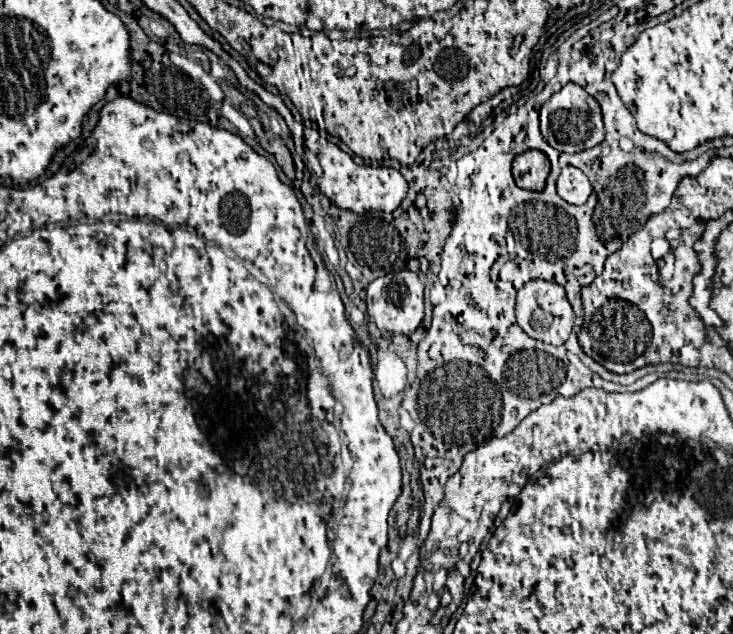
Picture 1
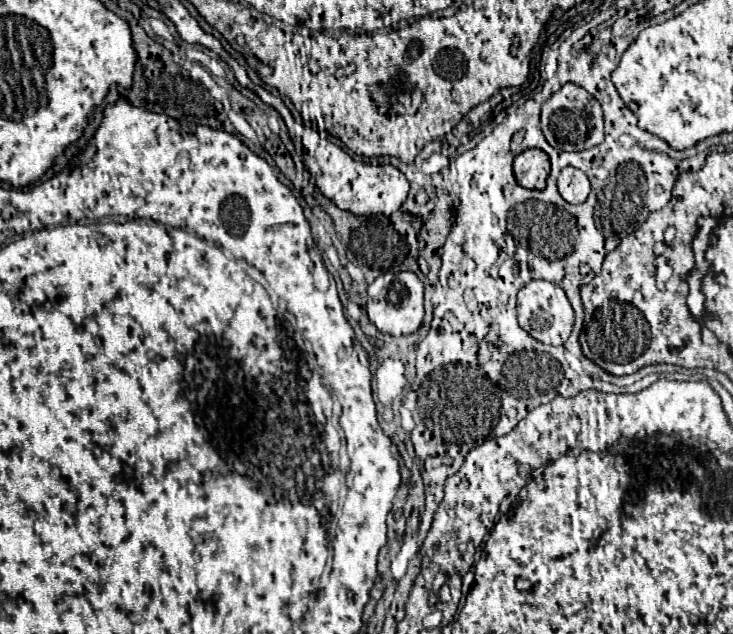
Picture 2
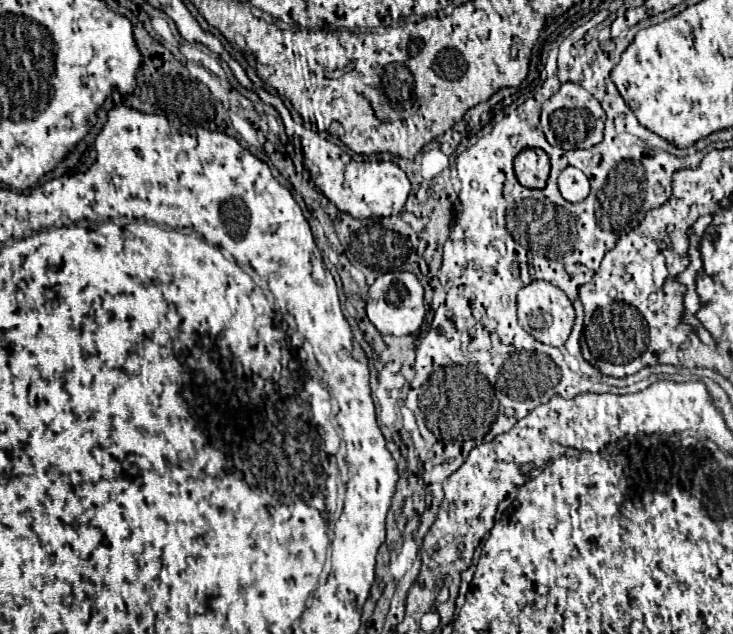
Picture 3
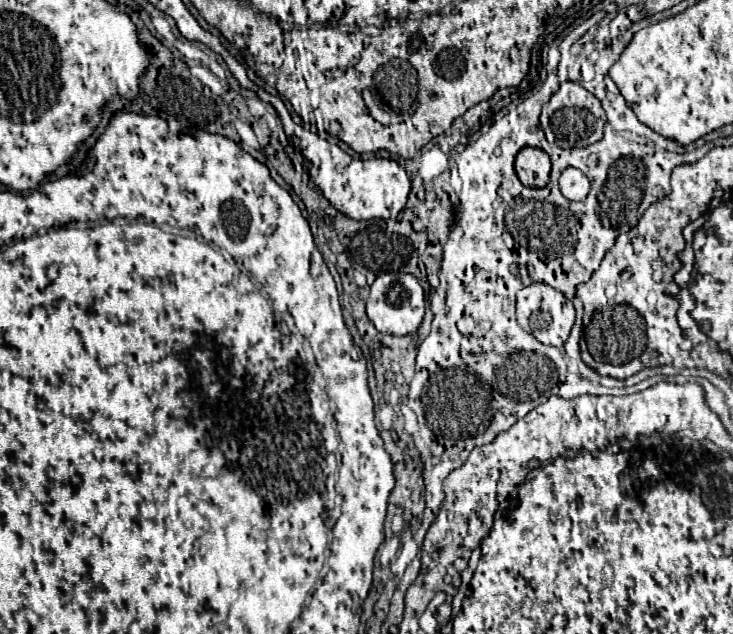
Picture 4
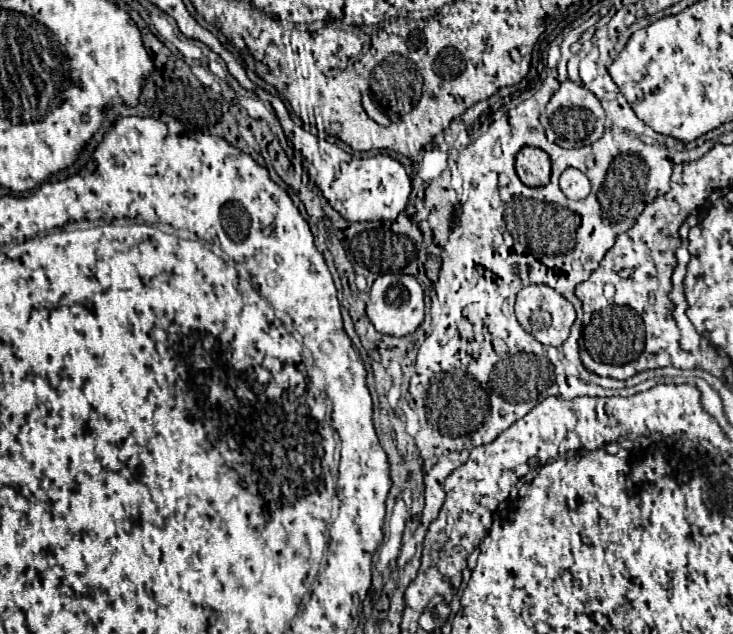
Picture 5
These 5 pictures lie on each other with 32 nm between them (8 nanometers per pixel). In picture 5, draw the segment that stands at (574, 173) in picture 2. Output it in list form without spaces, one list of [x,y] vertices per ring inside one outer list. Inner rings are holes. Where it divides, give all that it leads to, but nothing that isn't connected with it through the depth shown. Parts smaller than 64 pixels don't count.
[[[566,168],[560,176],[560,190],[570,200],[582,200],[590,194],[590,180],[576,168]]]

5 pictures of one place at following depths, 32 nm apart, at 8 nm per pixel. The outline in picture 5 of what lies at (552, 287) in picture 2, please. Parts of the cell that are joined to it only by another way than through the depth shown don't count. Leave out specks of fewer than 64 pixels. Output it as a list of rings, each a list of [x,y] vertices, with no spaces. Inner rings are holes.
[[[532,284],[532,286],[522,288],[516,296],[516,318],[518,318],[520,326],[526,332],[530,332],[538,342],[560,348],[570,334],[576,312],[574,312],[574,306],[556,290],[552,290],[544,284]]]

